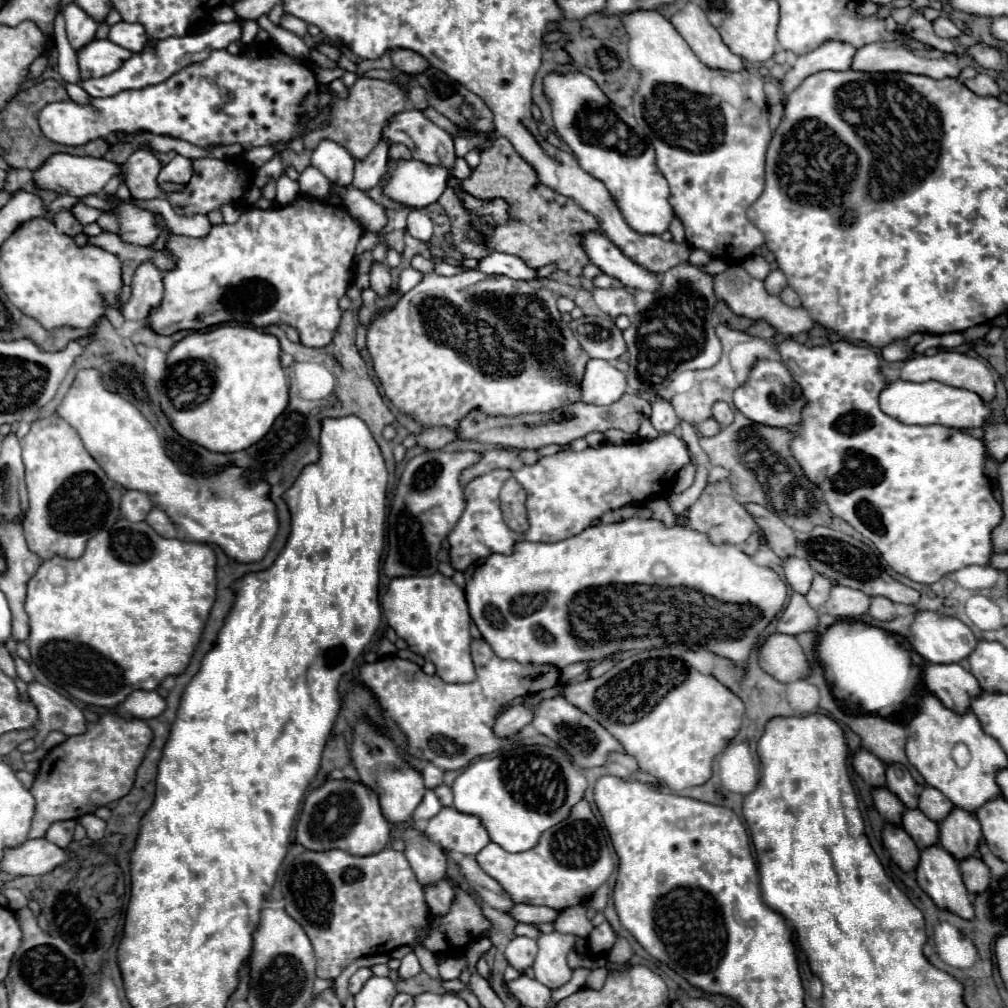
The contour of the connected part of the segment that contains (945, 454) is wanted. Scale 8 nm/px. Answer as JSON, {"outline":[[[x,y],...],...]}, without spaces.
{"outline":[[[787,338],[775,350],[801,388],[805,402],[799,428],[791,440],[793,458],[801,464],[805,476],[821,488],[829,510],[871,540],[883,560],[913,582],[933,584],[965,566],[987,566],[993,556],[991,532],[1001,524],[1003,508],[993,496],[991,478],[985,474],[985,442],[965,430],[939,424],[907,426],[881,412],[879,394],[889,386],[889,380],[881,376],[879,356],[869,346],[839,340],[829,346],[807,348]]]}

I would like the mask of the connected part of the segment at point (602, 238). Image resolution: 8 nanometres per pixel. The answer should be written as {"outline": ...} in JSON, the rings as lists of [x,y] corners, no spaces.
{"outline":[[[585,234],[585,250],[595,266],[617,278],[623,286],[647,292],[657,292],[657,288],[661,288],[657,274],[629,260],[605,234]]]}

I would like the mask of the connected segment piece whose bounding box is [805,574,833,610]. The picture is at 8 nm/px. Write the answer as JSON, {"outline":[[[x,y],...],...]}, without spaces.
{"outline":[[[815,574],[813,576],[813,584],[809,588],[809,592],[805,594],[805,600],[809,600],[809,604],[813,604],[813,608],[821,608],[829,596],[829,590],[831,590],[831,580],[823,578],[821,574]]]}

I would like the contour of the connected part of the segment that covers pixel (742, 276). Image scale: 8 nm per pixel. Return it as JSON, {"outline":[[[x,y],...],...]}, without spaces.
{"outline":[[[731,266],[729,270],[713,276],[713,290],[715,290],[717,298],[721,298],[723,302],[727,300],[727,306],[737,316],[745,316],[751,320],[765,320],[783,336],[795,336],[799,332],[807,332],[813,328],[813,320],[803,308],[789,308],[787,304],[781,302],[779,296],[767,294],[767,290],[763,288],[763,282],[753,280],[741,266]]]}

